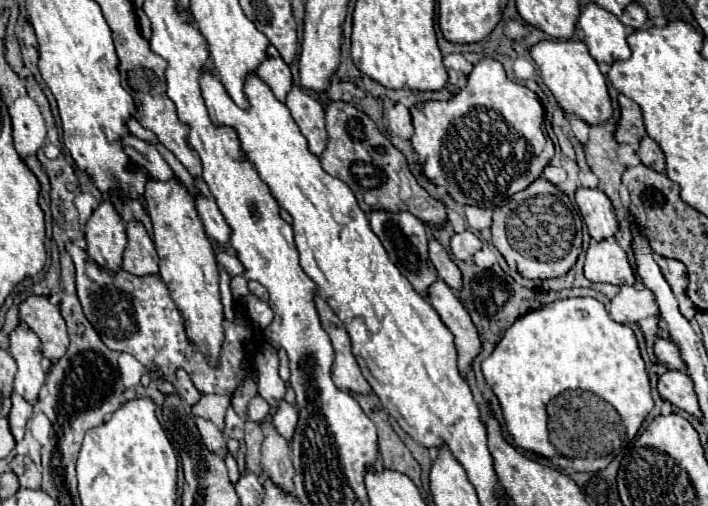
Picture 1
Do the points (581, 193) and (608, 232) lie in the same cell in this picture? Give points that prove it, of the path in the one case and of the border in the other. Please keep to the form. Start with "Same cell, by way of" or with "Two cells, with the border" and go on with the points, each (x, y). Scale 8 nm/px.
Same cell, by way of (599, 208)

